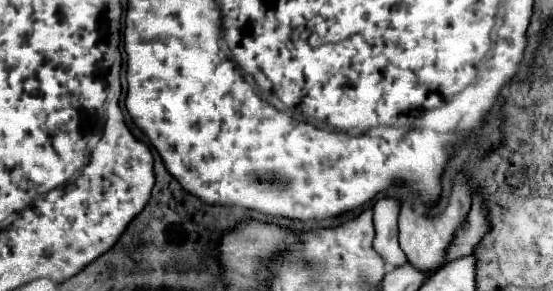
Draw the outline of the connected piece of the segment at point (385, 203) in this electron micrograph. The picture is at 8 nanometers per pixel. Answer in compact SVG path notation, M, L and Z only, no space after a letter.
M382 197L374 207L374 249L382 255L388 267L402 265L402 261L406 261L406 255L398 245L398 213L400 203L394 197Z

